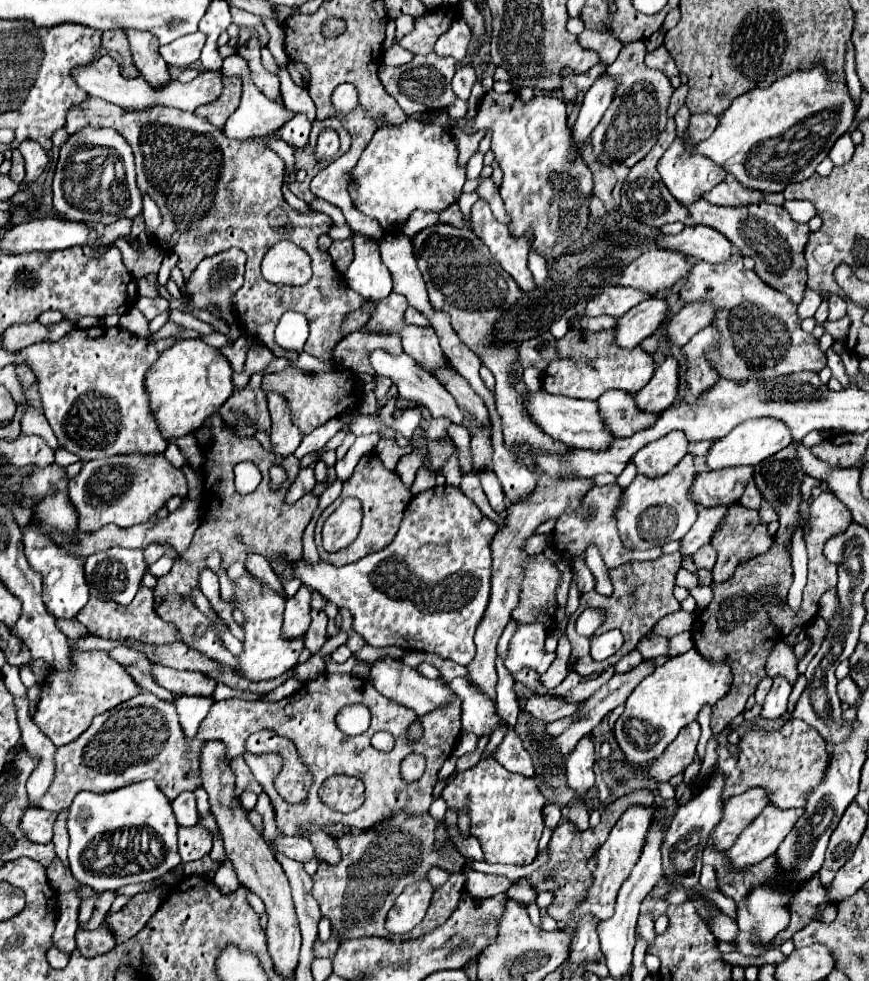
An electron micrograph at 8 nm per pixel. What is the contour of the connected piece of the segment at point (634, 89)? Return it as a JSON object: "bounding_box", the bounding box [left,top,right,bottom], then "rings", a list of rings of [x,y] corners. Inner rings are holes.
{"bounding_box":[592,42,672,166],"rings":[[[632,42],[630,46],[624,46],[616,62],[606,68],[606,74],[616,78],[618,88],[602,122],[592,132],[594,154],[606,166],[622,162],[622,158],[626,166],[634,166],[652,150],[658,134],[666,126],[666,108],[672,96],[672,86],[660,70],[652,70],[644,64],[644,56],[644,42]]]}

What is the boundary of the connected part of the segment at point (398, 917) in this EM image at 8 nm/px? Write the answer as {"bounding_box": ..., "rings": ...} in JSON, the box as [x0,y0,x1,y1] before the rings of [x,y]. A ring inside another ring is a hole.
{"bounding_box":[386,882,432,934],"rings":[[[416,882],[404,890],[404,894],[398,896],[394,908],[388,914],[386,928],[394,934],[406,934],[412,930],[412,926],[420,924],[424,918],[424,910],[428,908],[432,888],[428,882]]]}

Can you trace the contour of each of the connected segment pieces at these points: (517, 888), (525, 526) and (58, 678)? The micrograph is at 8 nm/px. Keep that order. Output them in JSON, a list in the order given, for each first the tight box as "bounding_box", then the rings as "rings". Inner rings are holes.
[{"bounding_box":[506,878,536,906],"rings":[[[524,878],[520,884],[510,886],[510,888],[506,890],[506,896],[508,896],[508,898],[518,898],[518,900],[524,902],[526,906],[536,900],[536,892],[532,892],[532,890],[528,888],[528,880],[526,880],[526,878]]]},{"bounding_box":[466,478,594,704],"rings":[[[542,478],[536,484],[534,494],[526,500],[520,502],[518,506],[508,506],[508,516],[506,516],[506,526],[500,528],[490,544],[492,550],[492,578],[490,578],[490,600],[488,600],[488,608],[482,616],[482,622],[478,624],[478,630],[474,634],[474,644],[476,644],[476,656],[472,658],[472,662],[466,666],[468,668],[468,682],[472,686],[476,686],[478,690],[482,690],[494,704],[496,704],[496,644],[498,638],[502,634],[502,630],[506,628],[508,620],[510,620],[510,612],[512,608],[518,604],[518,594],[520,594],[520,582],[522,582],[522,560],[526,558],[526,552],[520,550],[520,544],[532,536],[536,532],[536,528],[546,522],[548,518],[558,518],[562,516],[568,508],[574,510],[580,506],[586,490],[590,490],[594,486],[594,482],[586,482],[584,478],[570,478],[570,480],[562,480],[562,482],[550,482],[550,478]]]},{"bounding_box":[34,620,142,746],"rings":[[[56,620],[58,628],[69,638],[74,652],[70,656],[74,672],[52,672],[50,678],[42,682],[42,694],[36,704],[34,722],[36,726],[54,742],[54,746],[64,746],[74,742],[92,724],[94,716],[126,702],[128,698],[140,694],[142,690],[126,674],[126,670],[108,656],[104,650],[80,652],[76,650],[77,639],[84,634],[84,626],[75,620]]]}]

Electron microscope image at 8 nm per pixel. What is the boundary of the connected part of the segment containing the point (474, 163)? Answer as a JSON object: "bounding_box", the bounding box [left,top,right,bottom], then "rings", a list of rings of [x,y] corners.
{"bounding_box":[466,151,484,179],"rings":[[[477,151],[466,164],[467,179],[477,178],[483,169],[484,154]]]}

